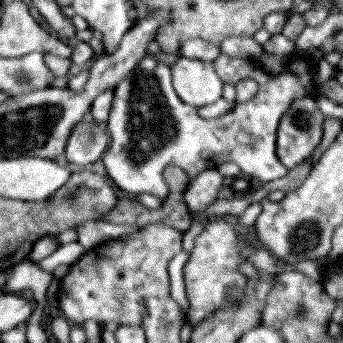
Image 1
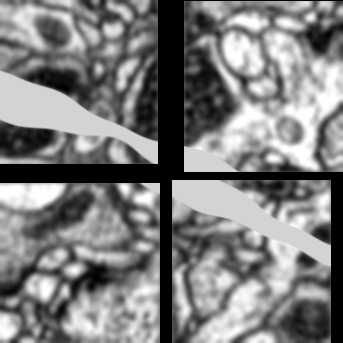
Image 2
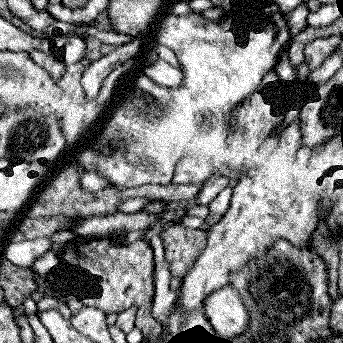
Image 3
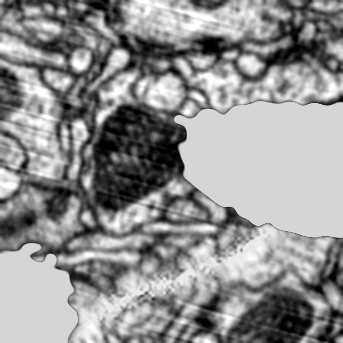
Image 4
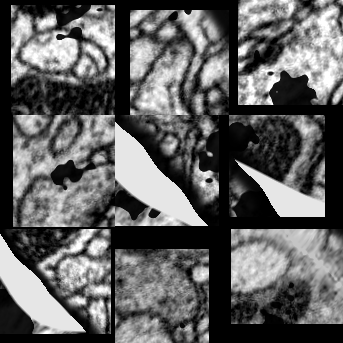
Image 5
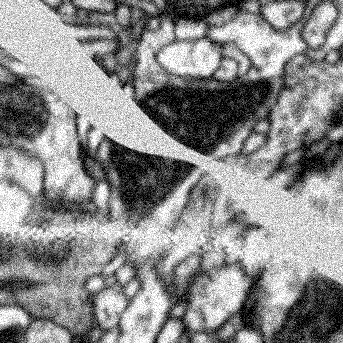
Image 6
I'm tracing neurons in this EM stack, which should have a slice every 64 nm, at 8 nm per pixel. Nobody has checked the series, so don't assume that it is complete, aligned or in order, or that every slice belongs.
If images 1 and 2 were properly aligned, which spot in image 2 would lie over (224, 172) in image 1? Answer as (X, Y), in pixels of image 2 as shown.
(269, 158)

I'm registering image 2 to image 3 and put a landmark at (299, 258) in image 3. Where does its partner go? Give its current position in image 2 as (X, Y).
(326, 293)

